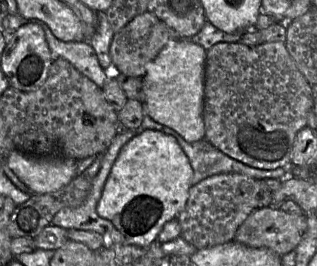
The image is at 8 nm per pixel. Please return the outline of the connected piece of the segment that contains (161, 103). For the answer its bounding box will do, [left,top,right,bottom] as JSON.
[143,39,207,143]

